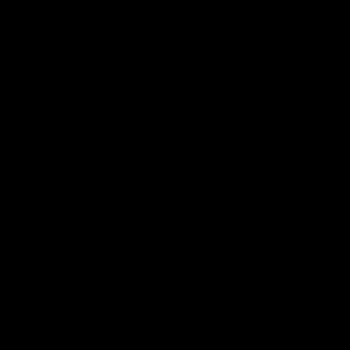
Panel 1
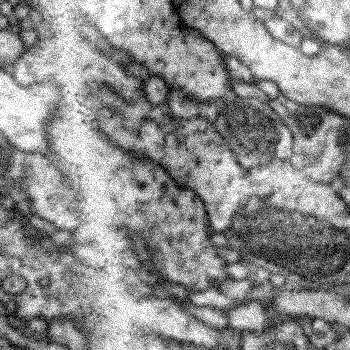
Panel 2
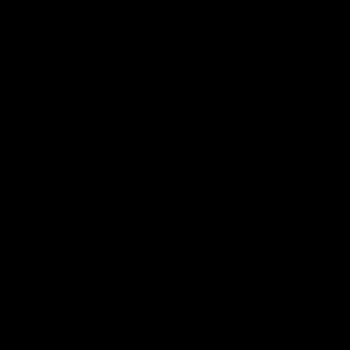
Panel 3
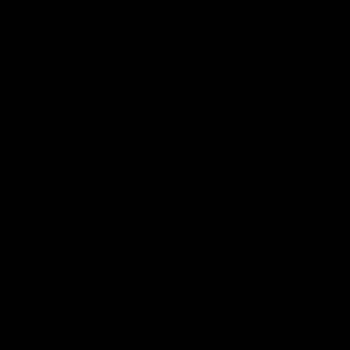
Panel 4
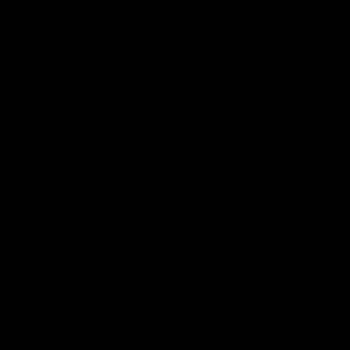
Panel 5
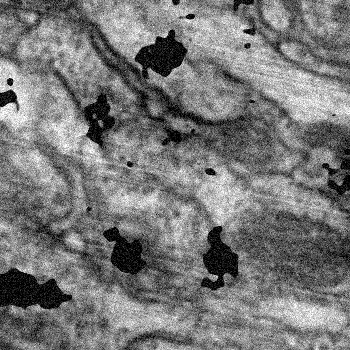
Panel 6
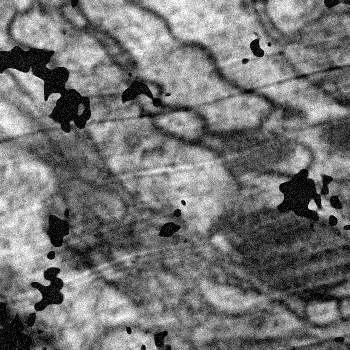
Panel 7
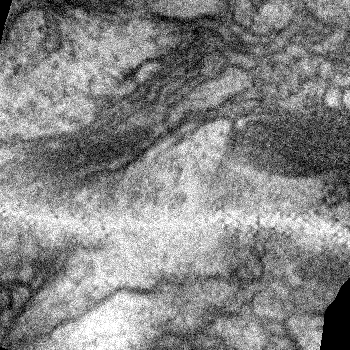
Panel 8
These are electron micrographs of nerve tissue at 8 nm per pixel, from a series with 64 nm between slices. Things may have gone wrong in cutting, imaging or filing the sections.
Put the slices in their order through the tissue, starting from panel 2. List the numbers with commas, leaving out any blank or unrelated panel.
2, 6, 7, 8

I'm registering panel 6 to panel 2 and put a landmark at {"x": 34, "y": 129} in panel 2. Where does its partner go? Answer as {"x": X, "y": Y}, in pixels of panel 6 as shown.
{"x": 37, "y": 124}

